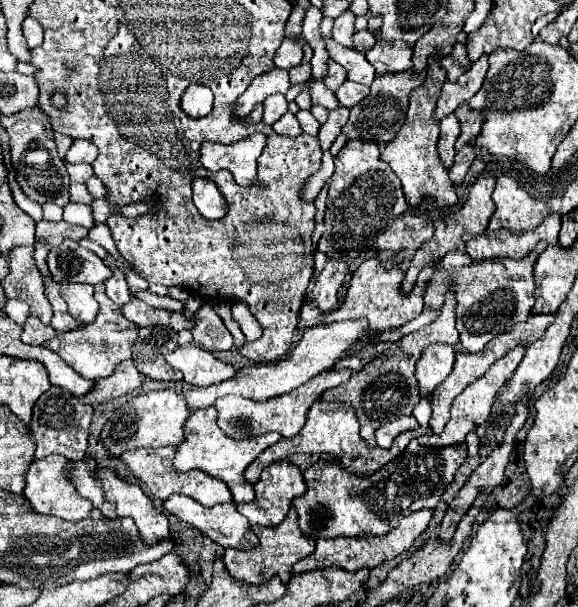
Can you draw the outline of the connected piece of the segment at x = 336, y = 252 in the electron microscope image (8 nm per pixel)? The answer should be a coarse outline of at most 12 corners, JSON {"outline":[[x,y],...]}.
{"outline":[[374,142],[334,156],[318,252],[354,262],[408,210]]}

